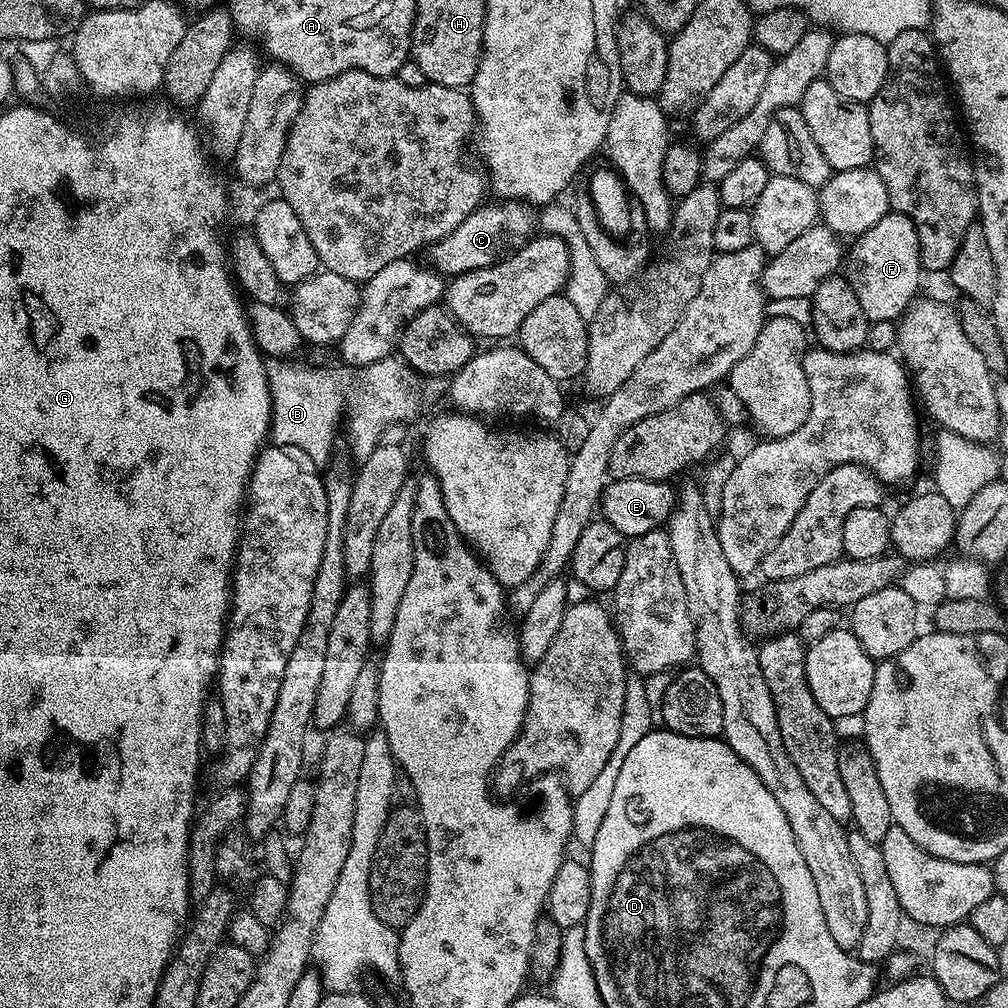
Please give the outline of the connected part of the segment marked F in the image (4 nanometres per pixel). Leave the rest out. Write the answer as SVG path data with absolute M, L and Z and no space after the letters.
M888 211L878 218L870 230L851 241L852 249L846 252L846 275L862 314L870 322L876 320L899 321L908 305L917 297L920 288L920 251L918 230L910 218L901 212Z

